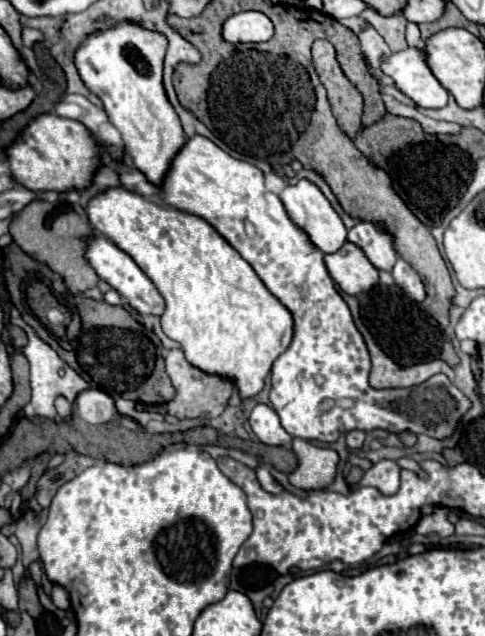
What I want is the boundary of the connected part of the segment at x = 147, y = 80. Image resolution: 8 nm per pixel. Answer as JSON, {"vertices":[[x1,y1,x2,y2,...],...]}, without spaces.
{"vertices":[[120,20,106,30,90,32,74,52,74,64,82,82,102,100,108,120,122,134,126,154,150,182,164,180,172,158,186,142,178,114,162,84,166,48,168,40,164,34,144,28,140,22]]}

